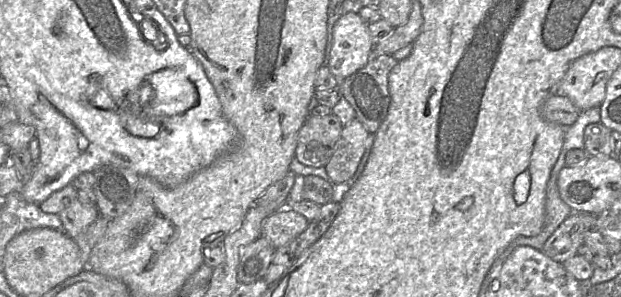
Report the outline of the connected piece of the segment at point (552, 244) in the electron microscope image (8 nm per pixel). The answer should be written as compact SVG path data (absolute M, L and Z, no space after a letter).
M573 212L548 238L541 251L561 263L573 257L584 243L585 232L593 228L594 217L593 214Z

